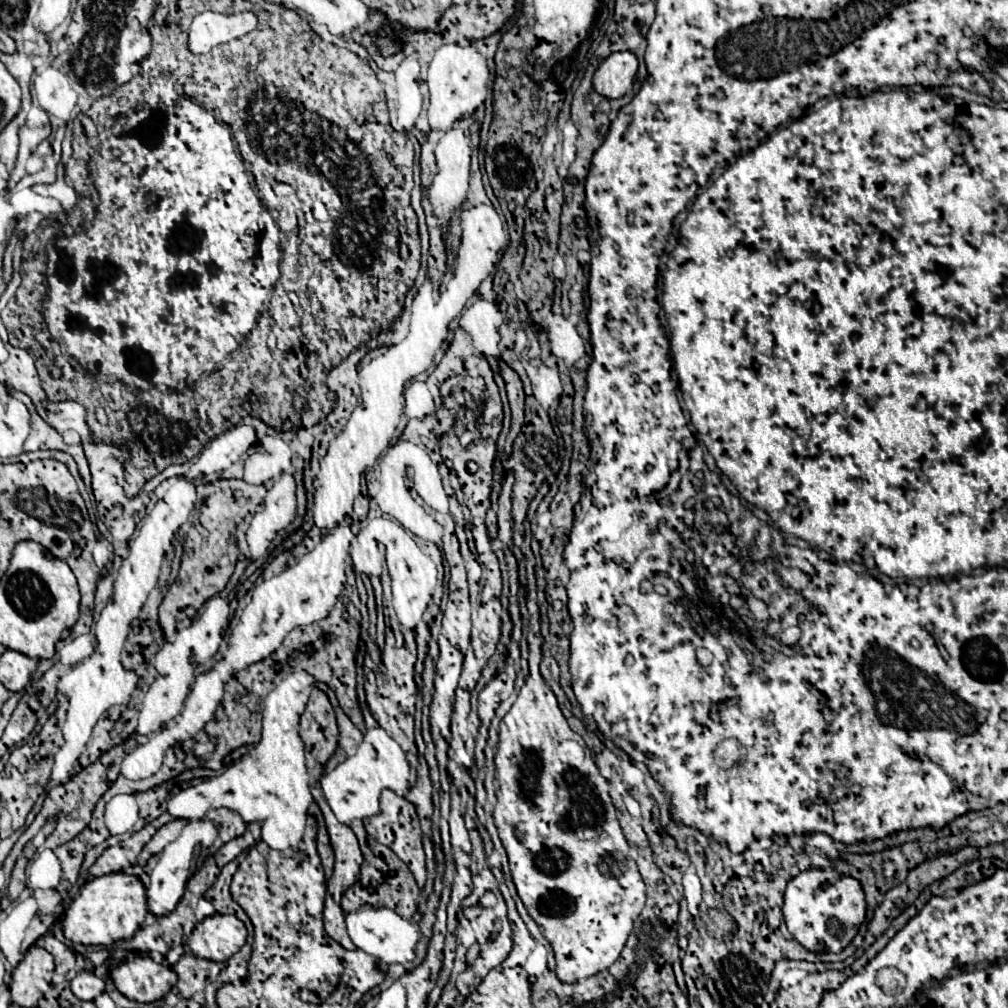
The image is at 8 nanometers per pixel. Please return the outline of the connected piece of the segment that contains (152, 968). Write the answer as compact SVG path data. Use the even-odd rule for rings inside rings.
M131 956L111 970L111 978L121 994L143 1004L157 1002L169 994L177 982L177 974L149 956Z

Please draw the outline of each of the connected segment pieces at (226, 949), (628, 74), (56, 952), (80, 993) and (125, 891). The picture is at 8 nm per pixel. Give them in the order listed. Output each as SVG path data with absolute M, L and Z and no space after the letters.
M215 914L195 924L187 946L197 958L225 962L245 944L247 930L237 916Z
M633 52L609 54L593 74L593 90L605 98L621 98L635 80L637 56Z
M45 936L45 950L55 958L55 972L67 974L75 966L75 954L71 948L67 948L63 942L59 942L55 936Z
M83 970L83 972L75 974L75 978L71 980L71 992L79 1000L95 1000L95 996L105 992L105 982L101 978L97 978L93 972Z
M111 872L93 878L65 910L63 934L73 944L103 944L111 946L117 940L129 940L139 930L139 924L147 916L147 896L145 886L137 876L123 872Z

